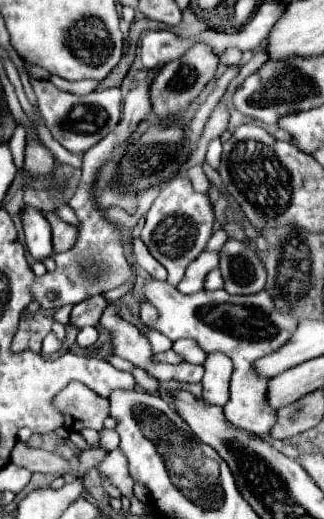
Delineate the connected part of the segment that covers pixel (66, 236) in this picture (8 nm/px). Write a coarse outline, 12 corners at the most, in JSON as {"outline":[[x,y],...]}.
{"outline":[[46,213],[52,225],[54,251],[74,247],[78,229],[64,223],[56,213]]}

